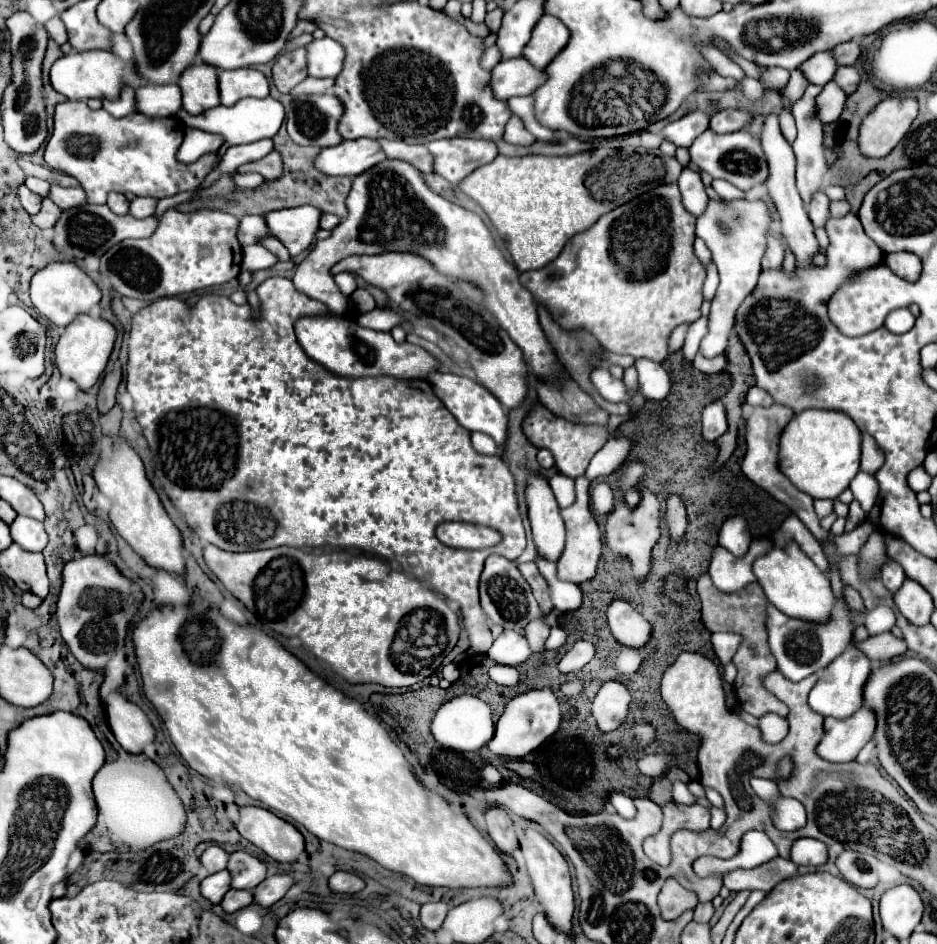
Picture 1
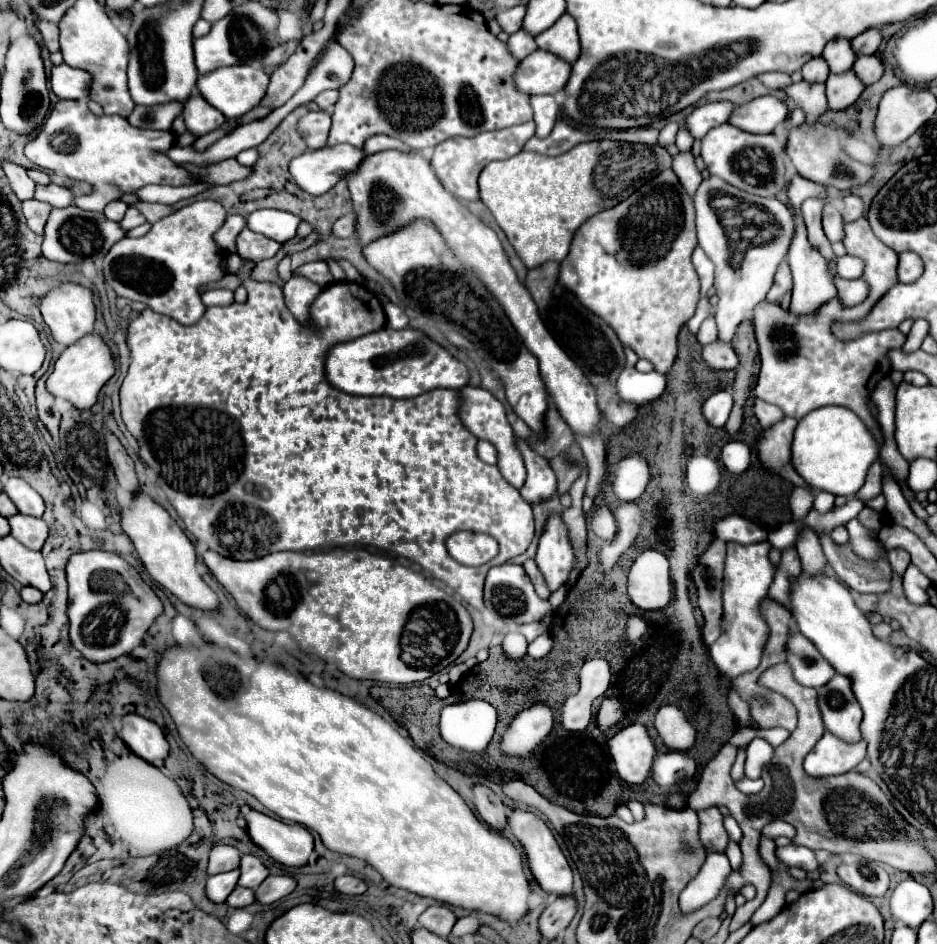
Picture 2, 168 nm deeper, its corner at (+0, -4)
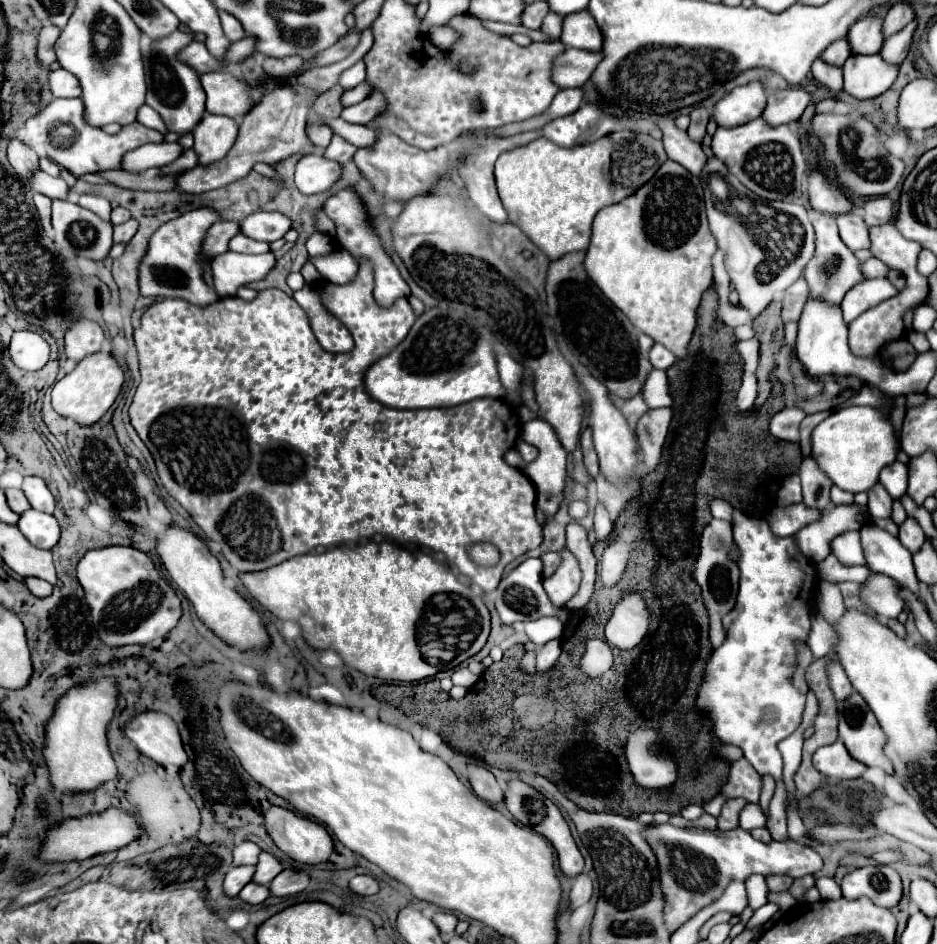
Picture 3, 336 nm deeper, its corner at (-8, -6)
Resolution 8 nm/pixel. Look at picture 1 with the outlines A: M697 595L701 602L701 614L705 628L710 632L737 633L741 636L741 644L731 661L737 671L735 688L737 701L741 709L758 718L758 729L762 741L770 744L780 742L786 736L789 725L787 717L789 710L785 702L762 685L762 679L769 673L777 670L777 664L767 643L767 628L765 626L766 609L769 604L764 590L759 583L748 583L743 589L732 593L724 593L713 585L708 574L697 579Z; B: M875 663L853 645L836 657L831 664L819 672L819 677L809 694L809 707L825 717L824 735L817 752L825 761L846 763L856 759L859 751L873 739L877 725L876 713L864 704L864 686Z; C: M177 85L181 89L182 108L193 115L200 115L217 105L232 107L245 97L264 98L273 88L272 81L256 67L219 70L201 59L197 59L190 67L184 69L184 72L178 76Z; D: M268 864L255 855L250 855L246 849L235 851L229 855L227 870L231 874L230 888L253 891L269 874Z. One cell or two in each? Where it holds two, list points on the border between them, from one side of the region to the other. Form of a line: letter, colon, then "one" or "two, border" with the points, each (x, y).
A: two, border (784, 717), (773, 712), (766, 712), (759, 718)
B: two, border (863, 706), (860, 706), (852, 714), (845, 717), (825, 717)
C: two, border (219, 70), (216, 88), (221, 104)
D: one

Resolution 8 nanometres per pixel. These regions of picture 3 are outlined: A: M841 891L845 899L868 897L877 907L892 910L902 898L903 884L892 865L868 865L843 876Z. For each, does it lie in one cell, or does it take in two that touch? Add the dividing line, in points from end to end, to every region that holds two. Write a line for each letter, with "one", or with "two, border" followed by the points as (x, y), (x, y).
A: one

